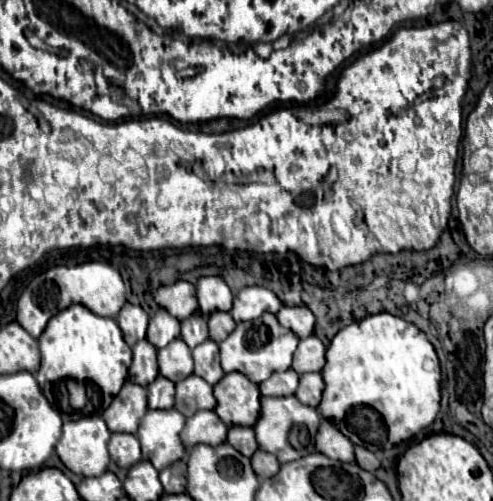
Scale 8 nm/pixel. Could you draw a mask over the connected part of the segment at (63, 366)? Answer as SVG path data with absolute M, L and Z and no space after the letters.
M71 305L59 311L47 323L47 329L39 337L41 345L41 369L37 383L49 405L59 413L71 413L67 381L79 381L85 385L87 401L95 413L103 413L113 397L121 391L127 369L131 365L131 347L125 343L115 319L99 317L83 305Z

